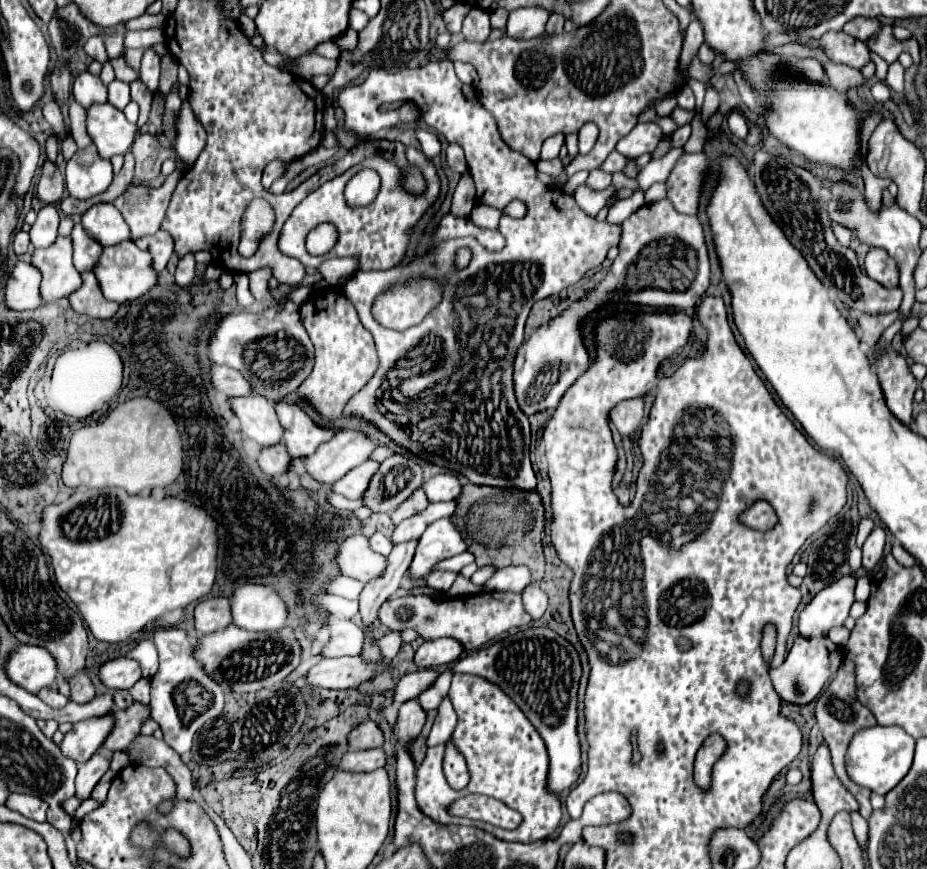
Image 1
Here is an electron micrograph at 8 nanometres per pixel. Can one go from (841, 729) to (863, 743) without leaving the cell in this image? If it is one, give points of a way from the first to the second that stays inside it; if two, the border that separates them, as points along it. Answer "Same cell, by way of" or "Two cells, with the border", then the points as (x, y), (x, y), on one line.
Two cells, with the border (873, 793), (869, 788), (856, 784), (848, 776), (845, 757), (854, 736), (866, 728), (877, 725)

